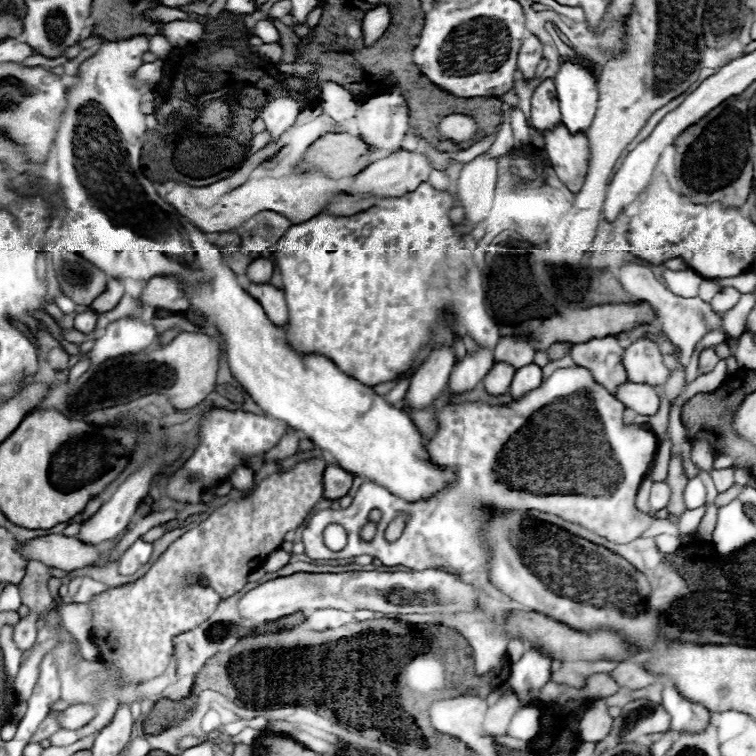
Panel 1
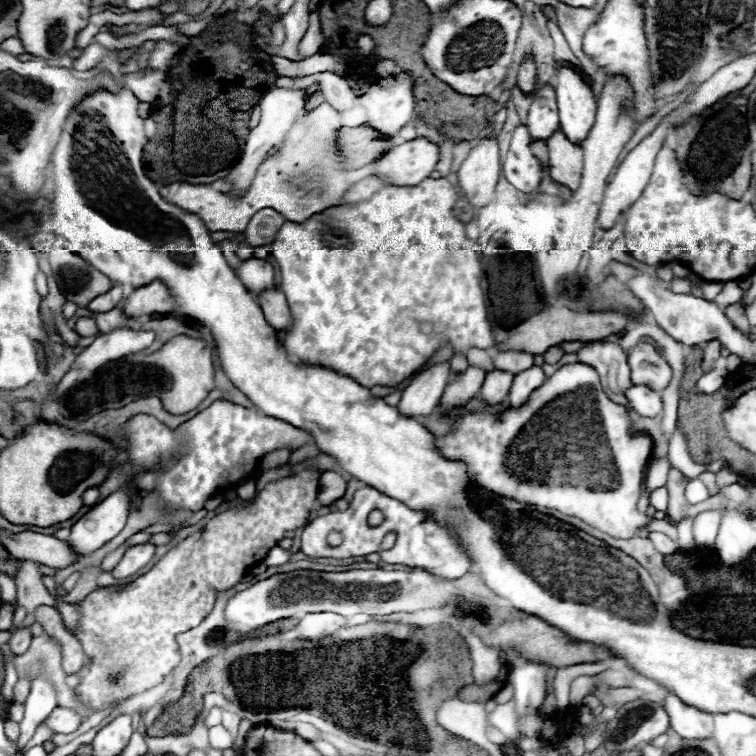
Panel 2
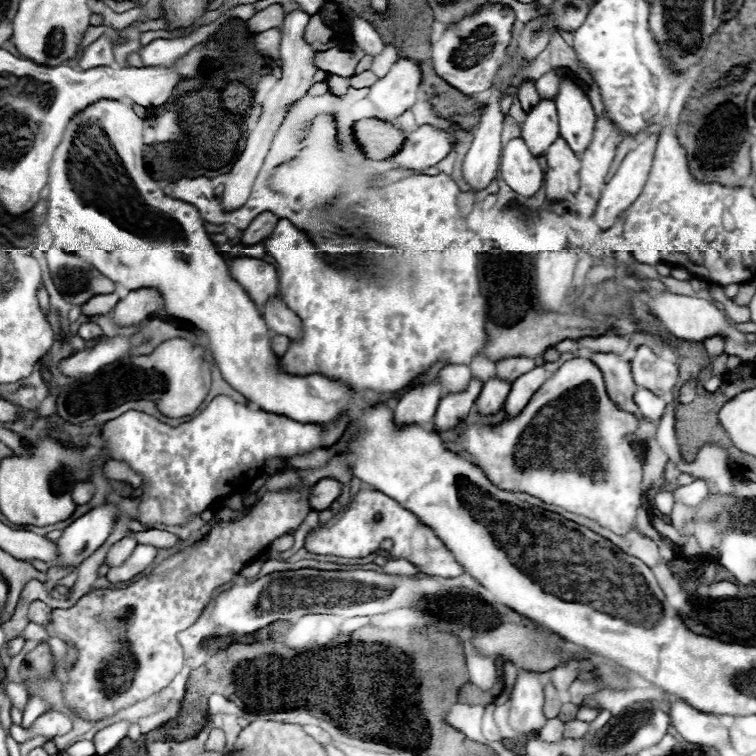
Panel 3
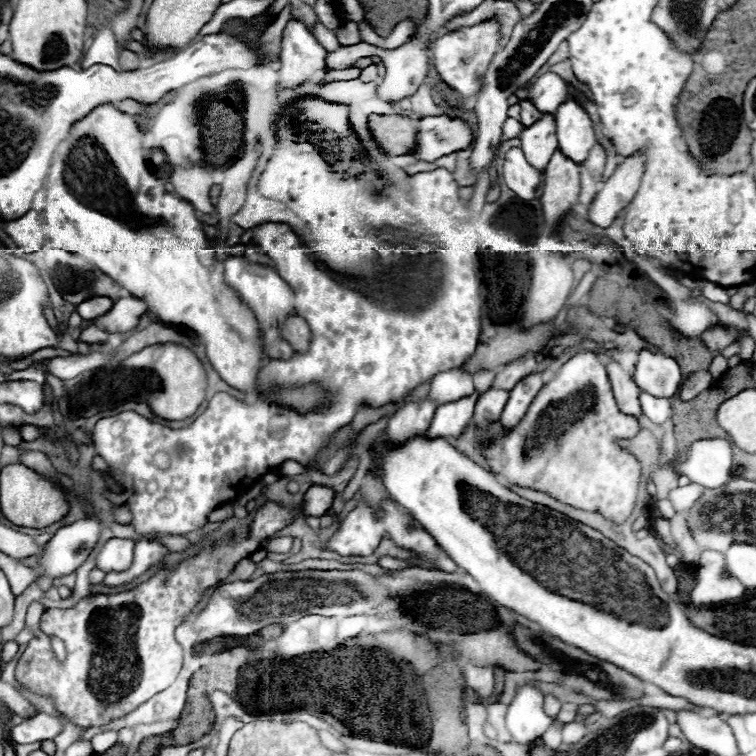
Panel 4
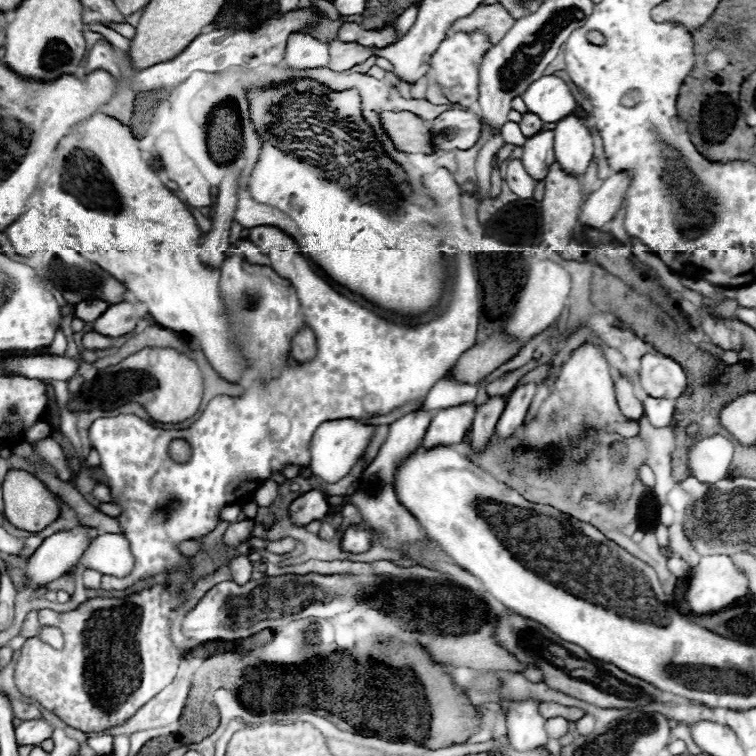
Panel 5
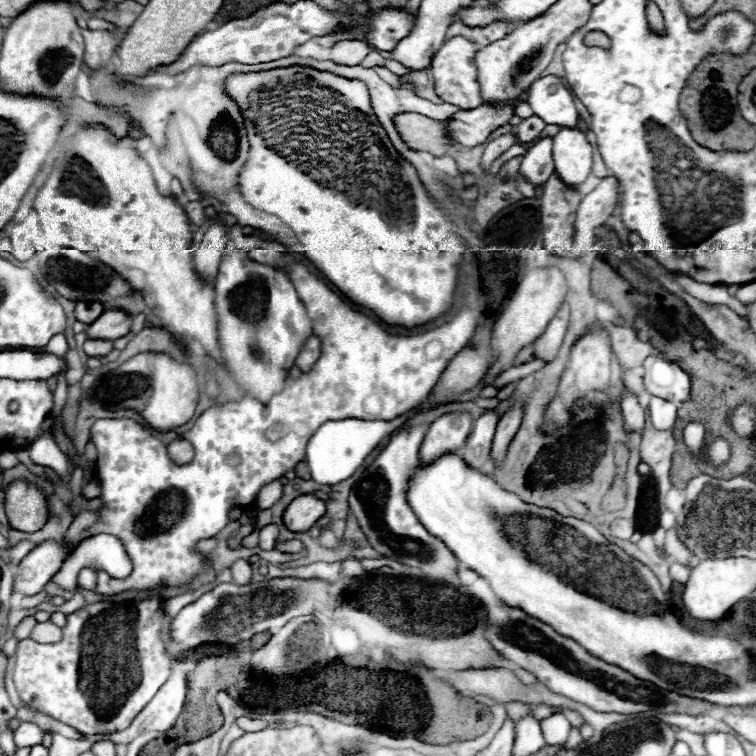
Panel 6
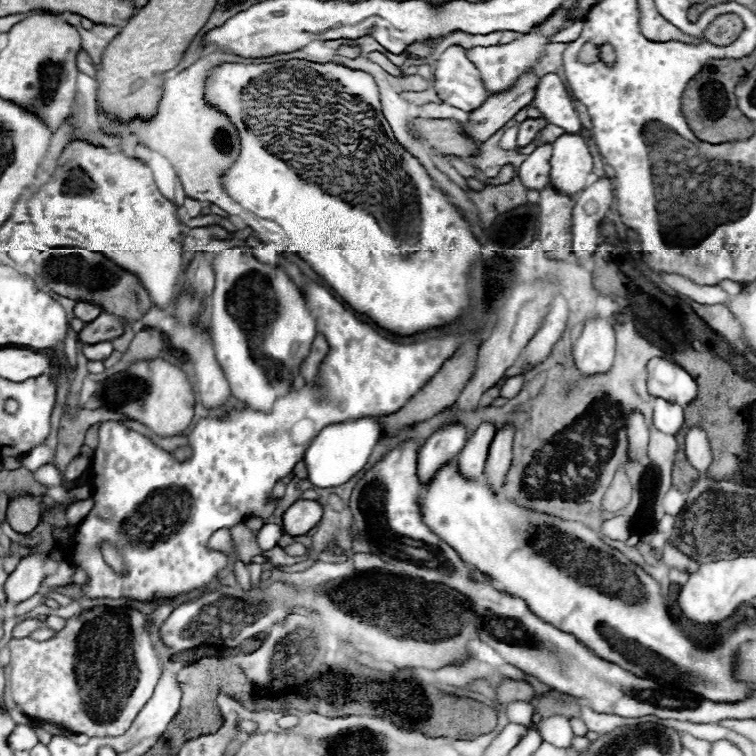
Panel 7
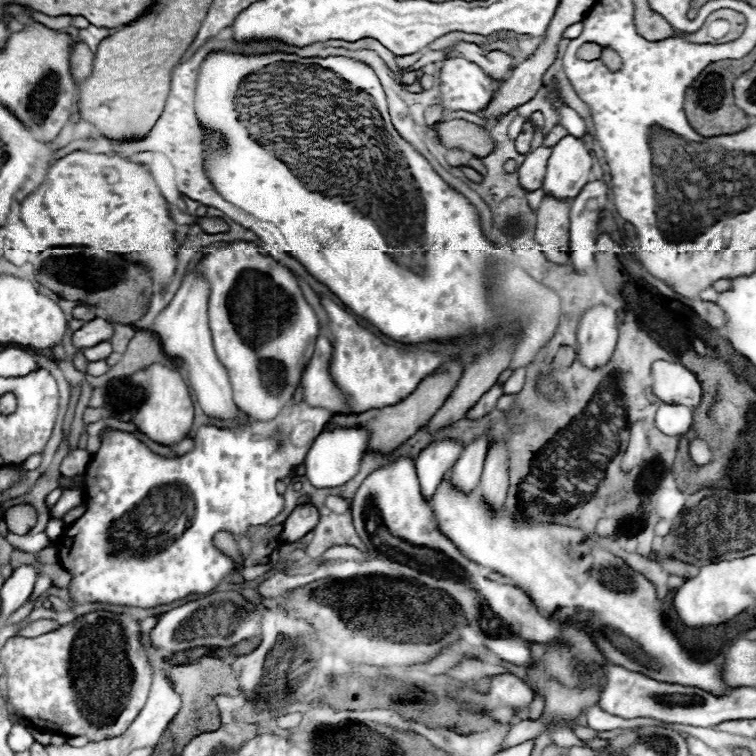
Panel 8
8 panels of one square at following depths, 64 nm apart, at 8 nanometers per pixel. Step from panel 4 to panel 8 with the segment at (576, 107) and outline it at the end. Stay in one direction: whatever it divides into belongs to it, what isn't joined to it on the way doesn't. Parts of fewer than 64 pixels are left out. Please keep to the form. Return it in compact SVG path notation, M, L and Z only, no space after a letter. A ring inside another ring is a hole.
M564 136L556 146L552 146L542 190L546 196L570 200L578 196L582 186L586 186L590 168L592 158L586 144L574 136Z

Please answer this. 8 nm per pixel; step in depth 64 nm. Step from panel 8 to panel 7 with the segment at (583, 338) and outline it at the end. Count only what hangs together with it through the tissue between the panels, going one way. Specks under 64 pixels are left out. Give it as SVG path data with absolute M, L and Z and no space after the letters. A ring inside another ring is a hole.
M598 316L588 318L582 324L580 336L572 346L574 364L584 374L598 374L602 370L608 370L614 360L614 346L616 334L612 322Z

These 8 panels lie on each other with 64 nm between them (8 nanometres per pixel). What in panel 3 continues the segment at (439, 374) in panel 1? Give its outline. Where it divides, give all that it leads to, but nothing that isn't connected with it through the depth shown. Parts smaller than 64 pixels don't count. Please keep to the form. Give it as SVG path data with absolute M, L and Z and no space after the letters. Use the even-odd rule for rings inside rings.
M432 380L428 386L416 386L402 394L398 406L394 408L394 424L402 426L424 426L428 424L440 402L440 384Z

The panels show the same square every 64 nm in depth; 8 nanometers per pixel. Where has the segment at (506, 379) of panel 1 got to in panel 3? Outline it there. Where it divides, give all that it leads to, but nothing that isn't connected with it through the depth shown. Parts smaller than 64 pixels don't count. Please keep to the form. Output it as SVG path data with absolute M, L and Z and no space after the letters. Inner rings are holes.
M492 378L488 380L484 386L482 386L482 392L476 400L476 408L482 416L488 416L488 414L496 414L506 398L508 398L508 392L510 392L510 384L508 382L502 382L498 378Z

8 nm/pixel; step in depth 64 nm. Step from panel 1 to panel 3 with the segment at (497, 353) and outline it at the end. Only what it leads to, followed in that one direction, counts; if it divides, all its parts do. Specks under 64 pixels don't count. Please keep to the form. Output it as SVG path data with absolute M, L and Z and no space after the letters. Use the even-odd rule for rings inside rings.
M518 356L518 358L508 358L508 360L502 360L496 364L496 372L498 372L498 378L500 380L506 380L506 382L514 382L516 378L520 378L522 374L534 370L536 364L532 358L526 358L526 356Z

